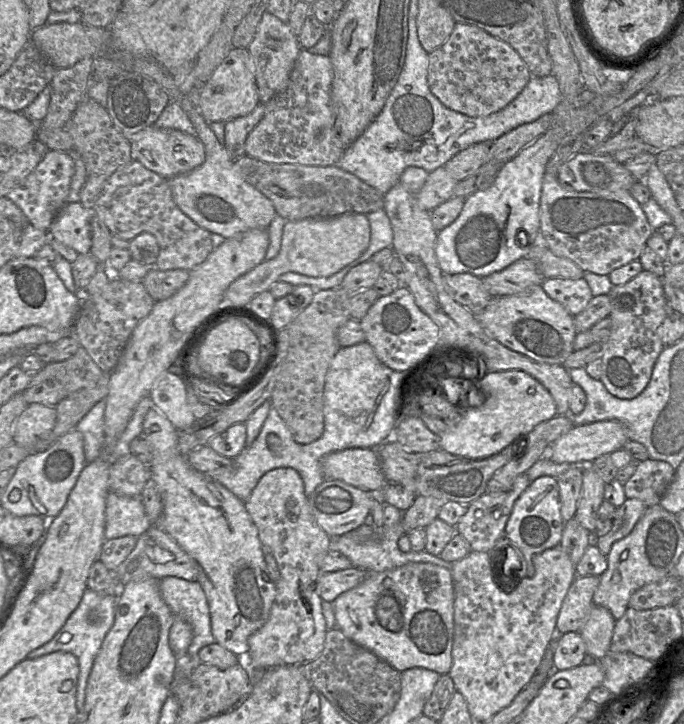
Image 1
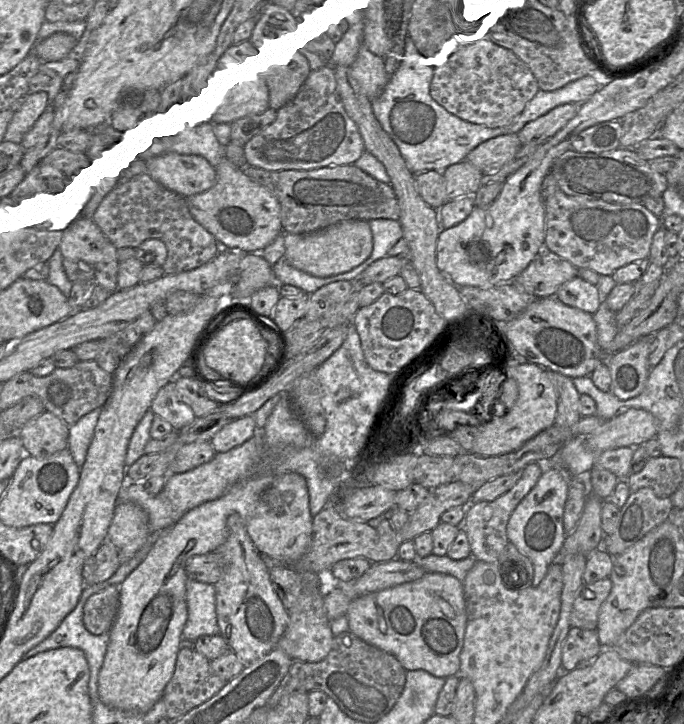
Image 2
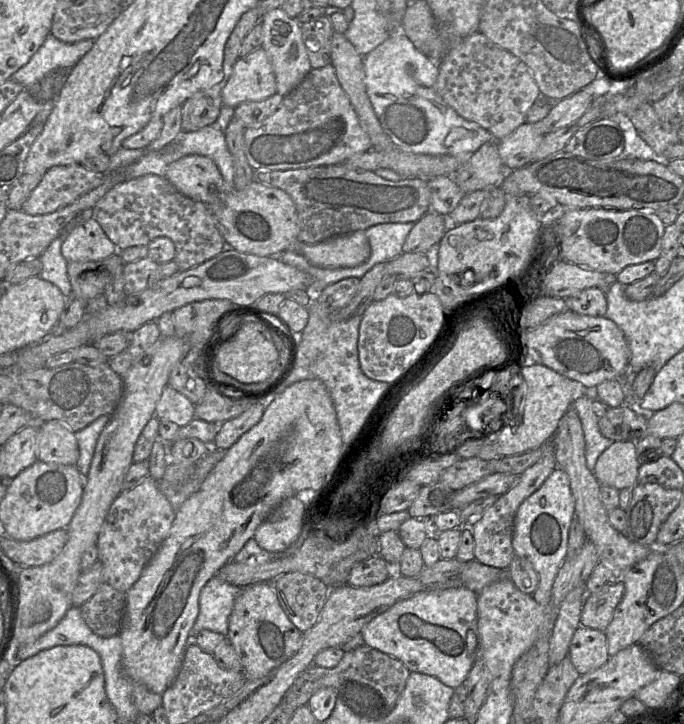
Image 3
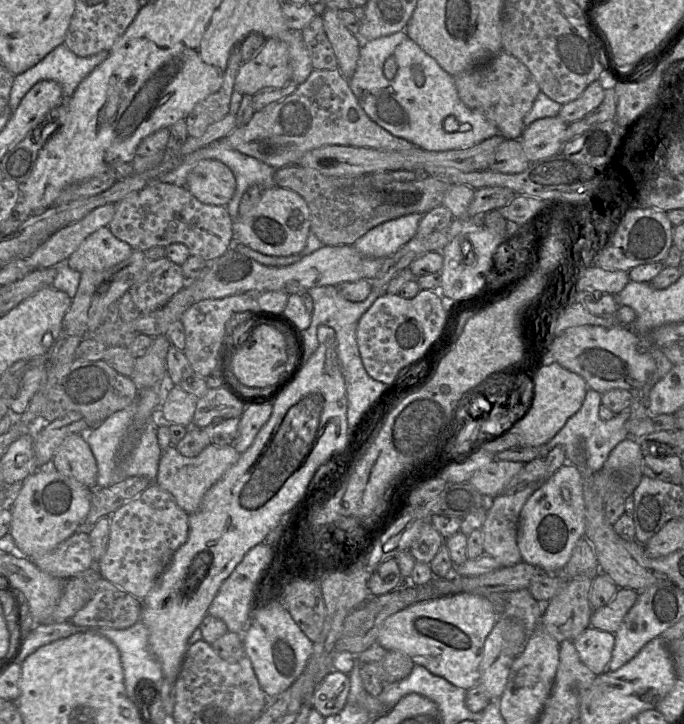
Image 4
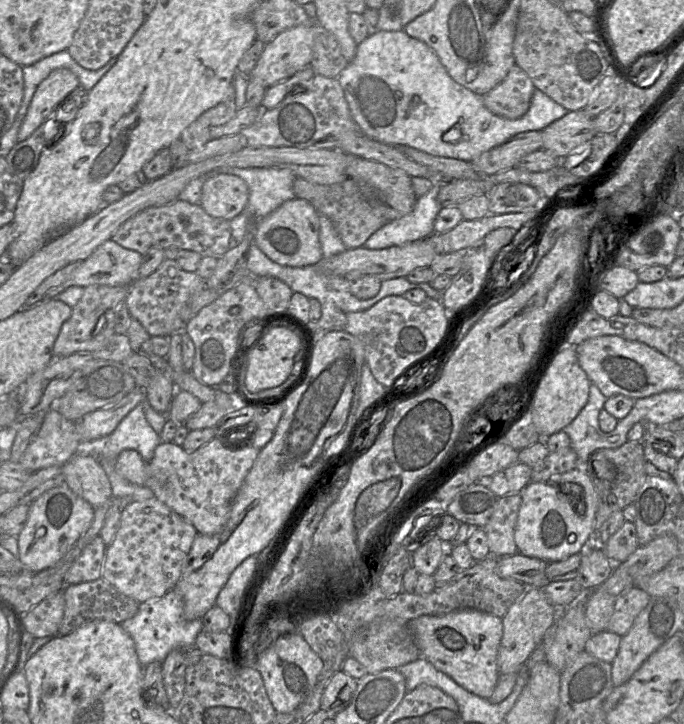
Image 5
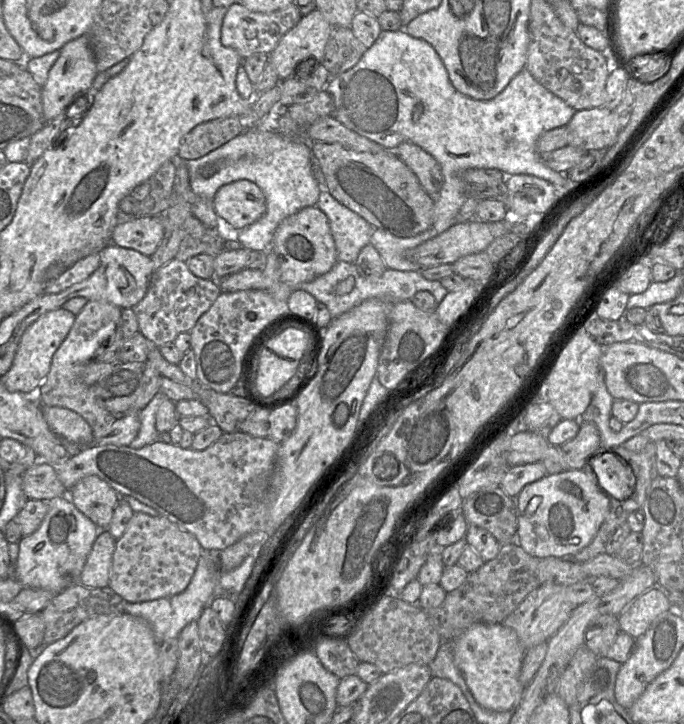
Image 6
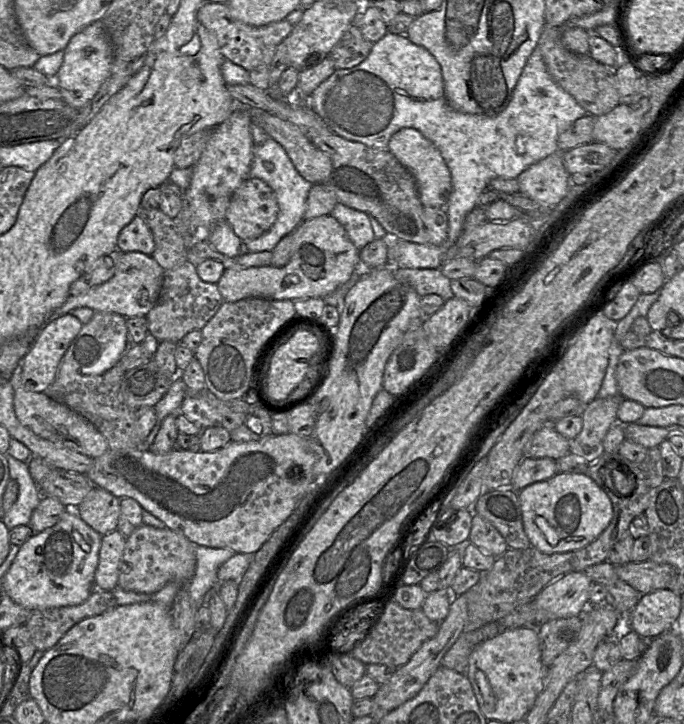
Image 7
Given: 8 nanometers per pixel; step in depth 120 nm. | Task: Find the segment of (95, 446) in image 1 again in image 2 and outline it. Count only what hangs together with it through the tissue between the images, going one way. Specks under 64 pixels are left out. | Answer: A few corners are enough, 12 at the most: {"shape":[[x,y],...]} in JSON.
{"shape":[[96,408],[68,427],[68,449],[79,469],[100,414]]}

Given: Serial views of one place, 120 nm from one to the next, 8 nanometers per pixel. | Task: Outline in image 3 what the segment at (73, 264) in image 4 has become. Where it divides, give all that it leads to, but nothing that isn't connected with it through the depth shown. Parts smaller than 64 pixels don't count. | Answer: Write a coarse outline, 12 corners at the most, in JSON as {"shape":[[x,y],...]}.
{"shape":[[94,218],[61,245],[67,262],[101,261],[120,249]]}

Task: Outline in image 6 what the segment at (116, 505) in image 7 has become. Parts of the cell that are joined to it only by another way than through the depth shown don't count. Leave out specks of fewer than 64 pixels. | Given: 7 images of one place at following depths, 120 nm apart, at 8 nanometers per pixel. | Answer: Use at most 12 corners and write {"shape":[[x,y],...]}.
{"shape":[[93,475],[68,497],[99,529],[107,529],[120,500]]}

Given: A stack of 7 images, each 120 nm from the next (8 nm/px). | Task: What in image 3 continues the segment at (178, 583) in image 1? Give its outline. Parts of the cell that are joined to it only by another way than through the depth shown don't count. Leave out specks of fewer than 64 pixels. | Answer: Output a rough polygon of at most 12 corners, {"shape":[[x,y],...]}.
{"shape":[[218,576],[199,596],[191,634],[210,630],[227,636],[235,599],[244,587]]}

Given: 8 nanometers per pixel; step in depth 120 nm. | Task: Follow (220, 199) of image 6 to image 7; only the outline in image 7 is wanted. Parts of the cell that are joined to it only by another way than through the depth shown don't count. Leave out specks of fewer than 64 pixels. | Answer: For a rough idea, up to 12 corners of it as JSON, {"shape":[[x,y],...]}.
{"shape":[[248,178],[225,220],[244,241],[268,231],[278,212],[272,188]]}

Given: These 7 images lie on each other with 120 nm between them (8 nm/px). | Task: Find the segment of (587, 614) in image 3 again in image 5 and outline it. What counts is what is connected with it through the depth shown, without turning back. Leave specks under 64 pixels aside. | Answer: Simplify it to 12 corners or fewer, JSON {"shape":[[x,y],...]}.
{"shape":[[638,587],[614,603],[606,630],[625,635],[651,596]]}

